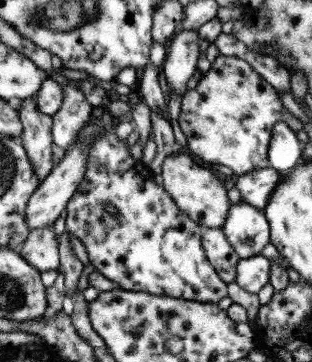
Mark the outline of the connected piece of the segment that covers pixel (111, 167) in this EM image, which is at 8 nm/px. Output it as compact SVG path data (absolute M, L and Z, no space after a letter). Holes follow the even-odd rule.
M111 129L99 132L94 138L94 143L91 143L90 147L86 150L86 165L83 178L79 181L74 194L71 195L71 198L67 201L64 228L76 239L81 241L81 244L86 250L87 258L89 258L89 264L93 266L94 271L105 277L105 279L112 281L113 284L116 283L122 290L147 292L155 296L173 296L182 300L191 300L192 302L217 304L221 298L227 296L227 288L226 284L223 283L221 279L219 279L219 276L217 276L217 273L215 273L213 266L209 264L207 257L205 257L205 251L203 251L203 246L201 245L201 233L204 228L200 227L192 220L189 220L189 217L177 208L175 202L171 200L171 197L163 190L161 185L154 183L153 178L151 180L147 178L147 176L153 176L153 174L149 168L141 166L139 159L137 159L137 168L139 168L139 170L137 170L137 174L135 174L135 159L127 152L124 140L119 140ZM105 202L113 204L116 208L116 217L109 215L109 213L103 209Z

